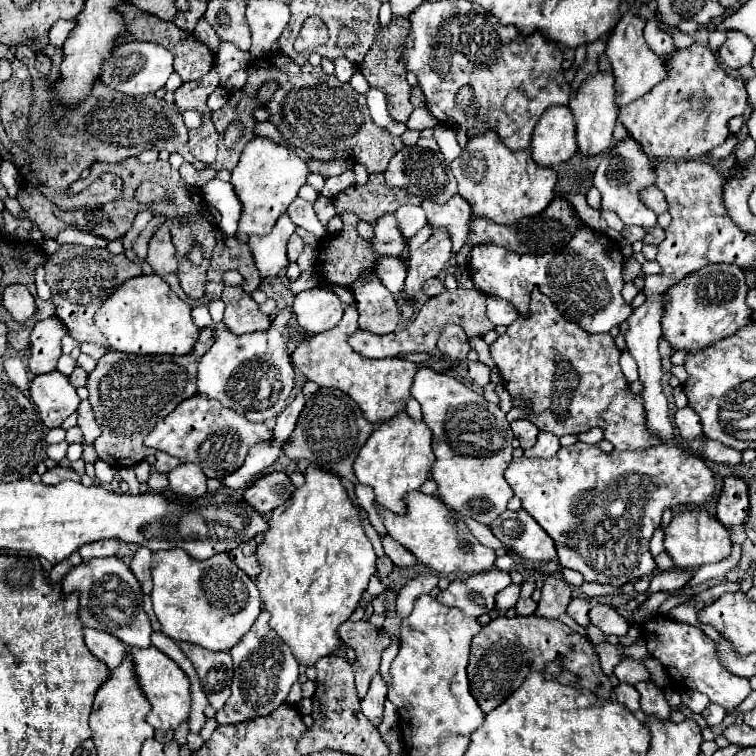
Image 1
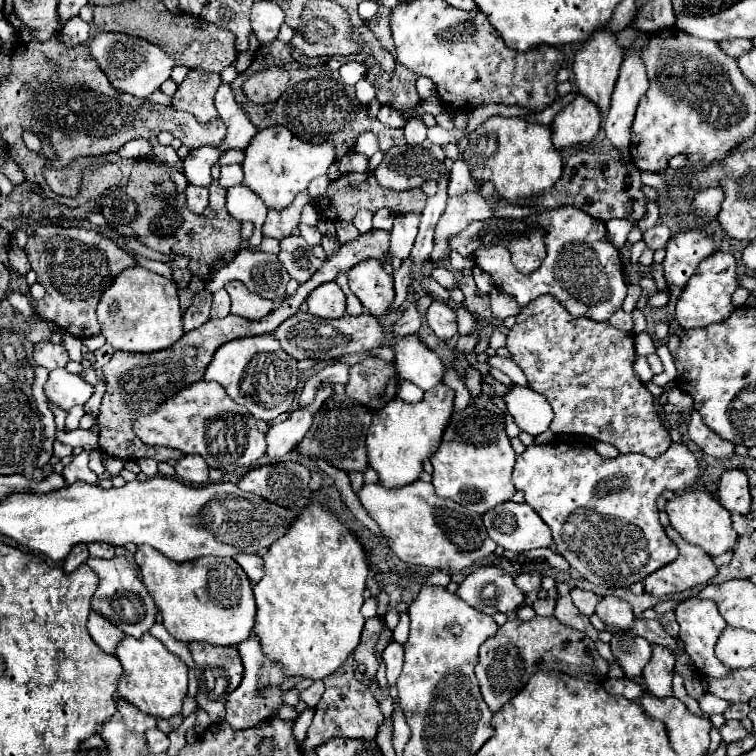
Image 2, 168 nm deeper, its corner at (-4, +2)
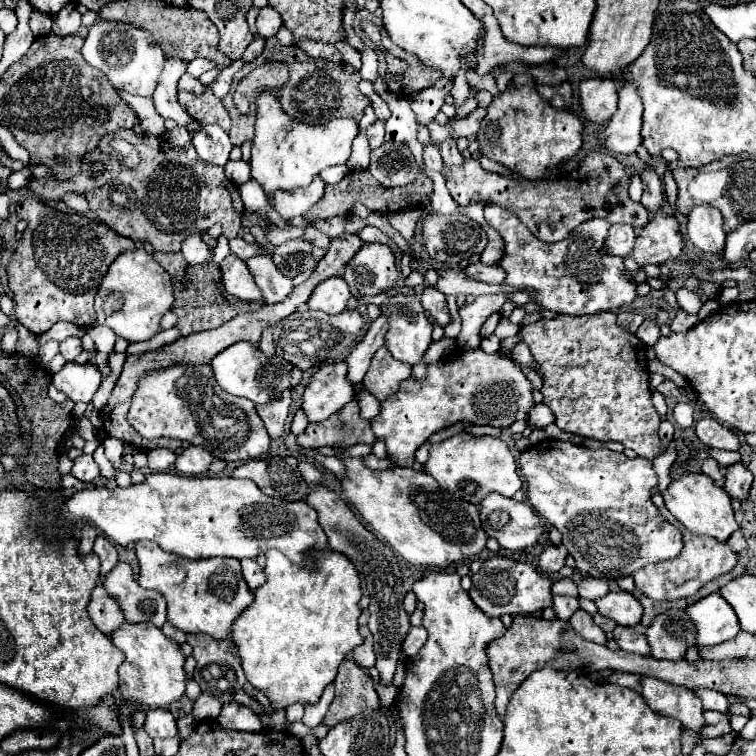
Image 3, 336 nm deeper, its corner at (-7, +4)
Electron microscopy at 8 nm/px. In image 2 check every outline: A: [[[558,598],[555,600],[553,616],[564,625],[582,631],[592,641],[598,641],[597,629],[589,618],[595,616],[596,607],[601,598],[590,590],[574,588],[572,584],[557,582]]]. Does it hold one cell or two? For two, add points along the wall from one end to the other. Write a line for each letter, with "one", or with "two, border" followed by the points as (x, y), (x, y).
A: two, border (573, 587), (569, 591), (571, 601), (588, 618)

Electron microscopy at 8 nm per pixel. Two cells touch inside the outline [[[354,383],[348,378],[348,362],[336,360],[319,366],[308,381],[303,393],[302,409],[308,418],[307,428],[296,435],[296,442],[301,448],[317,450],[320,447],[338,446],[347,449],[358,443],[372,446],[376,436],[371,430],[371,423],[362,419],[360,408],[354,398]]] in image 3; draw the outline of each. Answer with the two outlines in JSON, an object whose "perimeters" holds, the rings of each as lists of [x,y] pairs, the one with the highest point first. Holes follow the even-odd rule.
{"perimeters":[[[[336,360],[319,366],[303,393],[302,409],[308,423],[325,421],[354,399],[354,383],[348,378],[348,362]]],[[[355,400],[350,401],[325,421],[309,423],[303,433],[296,435],[296,442],[309,450],[332,446],[347,449],[358,443],[372,446],[376,436],[370,421],[361,418],[357,404]]]]}

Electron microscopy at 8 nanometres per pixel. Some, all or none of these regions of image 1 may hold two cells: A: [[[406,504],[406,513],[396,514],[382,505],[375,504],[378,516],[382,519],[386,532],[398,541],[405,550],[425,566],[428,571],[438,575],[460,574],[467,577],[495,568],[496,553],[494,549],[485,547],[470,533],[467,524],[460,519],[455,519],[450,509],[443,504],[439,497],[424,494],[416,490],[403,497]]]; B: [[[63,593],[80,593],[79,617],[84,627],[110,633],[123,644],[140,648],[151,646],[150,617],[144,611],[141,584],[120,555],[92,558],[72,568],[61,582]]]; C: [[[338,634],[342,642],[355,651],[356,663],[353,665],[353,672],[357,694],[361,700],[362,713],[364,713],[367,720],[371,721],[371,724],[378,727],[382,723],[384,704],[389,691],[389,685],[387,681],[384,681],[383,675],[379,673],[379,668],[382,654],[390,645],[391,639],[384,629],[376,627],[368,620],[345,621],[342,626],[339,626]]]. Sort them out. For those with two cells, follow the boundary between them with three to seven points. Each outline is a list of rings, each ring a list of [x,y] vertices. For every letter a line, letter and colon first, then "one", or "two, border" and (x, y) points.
A: one
B: one
C: two, border (378, 672), (372, 676), (367, 693), (360, 699)

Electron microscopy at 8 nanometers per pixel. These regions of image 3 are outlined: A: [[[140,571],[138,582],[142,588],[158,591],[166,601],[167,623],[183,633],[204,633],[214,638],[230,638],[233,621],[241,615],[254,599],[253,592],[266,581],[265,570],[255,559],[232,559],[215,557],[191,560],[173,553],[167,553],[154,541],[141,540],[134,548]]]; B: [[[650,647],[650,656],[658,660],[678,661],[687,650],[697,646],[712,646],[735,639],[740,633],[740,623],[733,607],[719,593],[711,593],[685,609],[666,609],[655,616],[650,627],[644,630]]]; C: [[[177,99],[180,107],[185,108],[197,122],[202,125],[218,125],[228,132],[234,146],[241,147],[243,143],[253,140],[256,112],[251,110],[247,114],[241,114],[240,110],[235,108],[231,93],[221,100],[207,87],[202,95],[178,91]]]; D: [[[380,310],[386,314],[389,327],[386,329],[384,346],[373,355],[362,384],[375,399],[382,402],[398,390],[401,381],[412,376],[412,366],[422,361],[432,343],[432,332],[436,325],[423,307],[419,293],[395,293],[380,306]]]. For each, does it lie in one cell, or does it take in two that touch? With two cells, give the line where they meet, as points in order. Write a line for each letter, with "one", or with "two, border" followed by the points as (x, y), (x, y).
A: two, border (240, 560), (242, 576), (252, 592)
B: two, border (686, 609), (685, 611), (696, 629), (695, 639), (697, 645)
C: two, border (222, 100), (225, 112), (230, 118), (229, 131)
D: two, border (384, 346), (393, 357), (411, 366)

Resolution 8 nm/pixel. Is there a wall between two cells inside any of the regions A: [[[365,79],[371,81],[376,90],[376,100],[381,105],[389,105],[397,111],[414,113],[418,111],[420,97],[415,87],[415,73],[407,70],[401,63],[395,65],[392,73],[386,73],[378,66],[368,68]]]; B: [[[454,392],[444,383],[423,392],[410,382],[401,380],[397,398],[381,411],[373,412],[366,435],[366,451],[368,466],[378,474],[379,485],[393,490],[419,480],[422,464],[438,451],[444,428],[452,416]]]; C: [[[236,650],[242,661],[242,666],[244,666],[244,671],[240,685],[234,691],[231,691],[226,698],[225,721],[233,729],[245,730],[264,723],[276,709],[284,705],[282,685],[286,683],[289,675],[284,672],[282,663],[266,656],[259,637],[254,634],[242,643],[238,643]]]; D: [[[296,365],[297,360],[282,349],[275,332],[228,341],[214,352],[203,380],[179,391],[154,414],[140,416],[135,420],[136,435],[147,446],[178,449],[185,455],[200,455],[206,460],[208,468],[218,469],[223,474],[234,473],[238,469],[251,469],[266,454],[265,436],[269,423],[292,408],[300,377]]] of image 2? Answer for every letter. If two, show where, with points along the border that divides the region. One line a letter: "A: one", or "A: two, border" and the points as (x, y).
A: one
B: two, border (424, 392), (418, 402), (408, 403), (399, 397), (397, 398)
C: one
D: two, border (203, 380), (217, 382), (233, 400), (242, 405), (255, 418), (265, 420), (268, 423)

